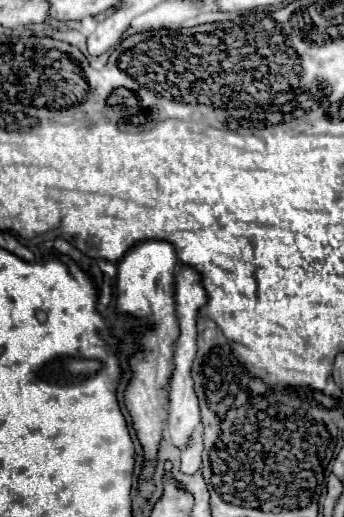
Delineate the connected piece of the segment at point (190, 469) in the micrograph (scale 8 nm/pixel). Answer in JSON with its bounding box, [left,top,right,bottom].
[182,424,202,474]

